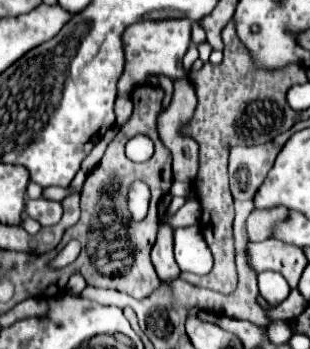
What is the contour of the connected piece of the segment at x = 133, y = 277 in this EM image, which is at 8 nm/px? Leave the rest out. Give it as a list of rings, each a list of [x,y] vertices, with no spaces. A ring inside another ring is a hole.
[[[137,86],[133,90],[131,98],[133,98],[133,106],[135,106],[133,116],[117,132],[113,142],[107,146],[107,152],[101,158],[101,162],[87,174],[83,190],[81,190],[81,220],[65,232],[65,236],[57,248],[63,248],[73,238],[79,240],[83,246],[79,258],[73,264],[65,266],[65,274],[71,276],[73,272],[79,270],[85,276],[89,286],[113,288],[113,290],[125,292],[133,298],[147,298],[161,284],[159,276],[151,264],[149,252],[151,252],[151,248],[157,240],[157,232],[159,232],[157,198],[161,198],[165,192],[169,192],[171,156],[169,156],[167,148],[161,144],[161,140],[157,136],[157,128],[155,128],[155,118],[161,112],[163,90],[159,86]],[[141,132],[149,132],[149,138],[155,142],[155,154],[147,162],[135,164],[125,156],[123,148],[129,138],[133,138],[135,134],[141,134]],[[133,180],[143,180],[151,188],[151,206],[149,206],[149,214],[143,222],[133,222],[129,218],[125,206],[121,204],[121,194],[127,192],[127,186]]]

